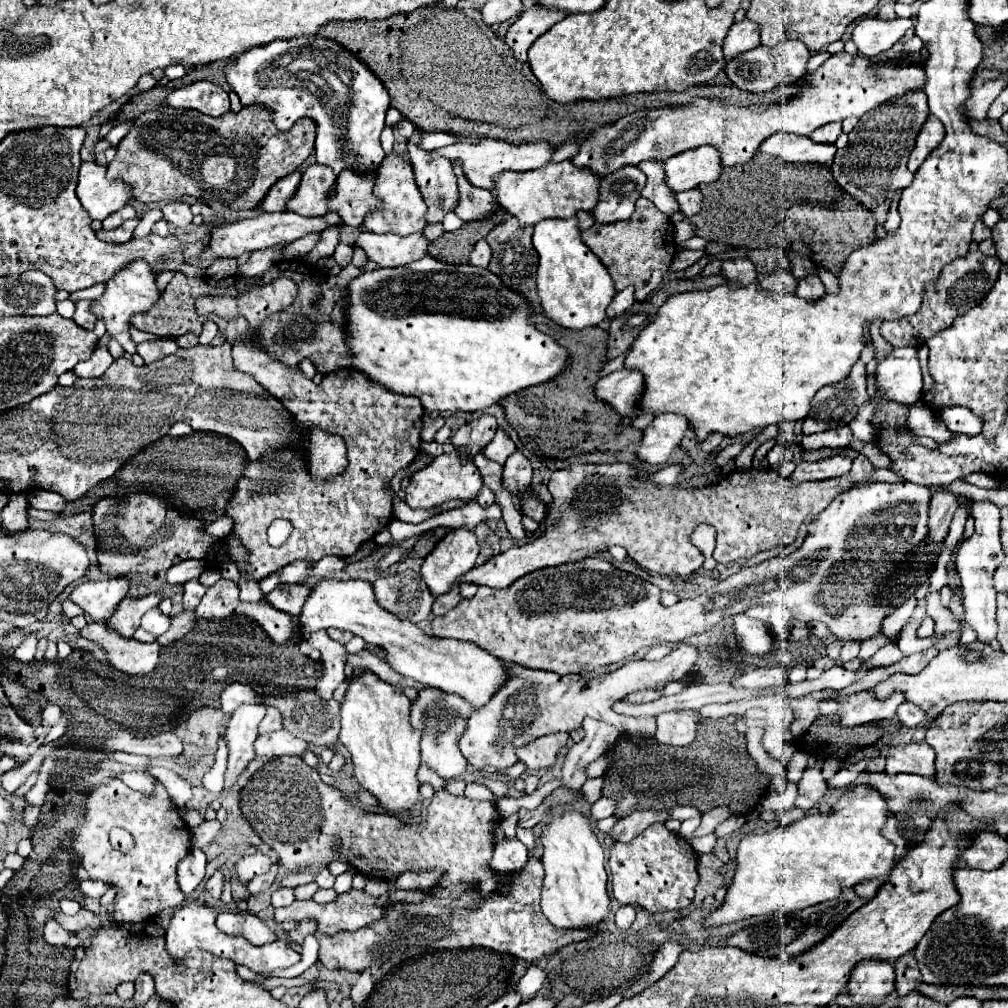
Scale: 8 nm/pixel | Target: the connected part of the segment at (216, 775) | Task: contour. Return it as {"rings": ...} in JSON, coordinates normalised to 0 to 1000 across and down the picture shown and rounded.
{"rings":[[[220,729],[216,735],[216,744],[214,747],[214,755],[209,764],[201,771],[201,780],[205,783],[210,783],[213,787],[218,787],[222,780],[222,769],[225,763],[226,742],[223,736],[223,746],[217,746],[217,736],[223,734],[223,729]]]}

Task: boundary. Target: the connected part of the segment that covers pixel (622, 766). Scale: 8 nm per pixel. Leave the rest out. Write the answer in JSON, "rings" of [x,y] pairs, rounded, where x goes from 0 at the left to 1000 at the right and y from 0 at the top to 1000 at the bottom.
{"rings":[[[729,710],[693,714],[689,734],[678,742],[654,738],[650,732],[614,730],[604,746],[610,752],[598,768],[598,788],[612,796],[612,812],[630,804],[668,800],[689,800],[695,806],[721,800],[725,808],[739,810],[751,804],[765,778],[765,772],[751,764],[749,754],[743,754],[739,728],[729,724]]]}

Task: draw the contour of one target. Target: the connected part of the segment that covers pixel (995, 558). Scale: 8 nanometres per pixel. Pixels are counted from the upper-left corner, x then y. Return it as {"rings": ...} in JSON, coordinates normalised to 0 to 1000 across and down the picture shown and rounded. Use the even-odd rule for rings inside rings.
{"rings":[[[973,496],[965,502],[963,512],[967,516],[967,528],[963,534],[959,534],[949,548],[949,567],[953,573],[953,587],[955,587],[955,603],[957,603],[957,615],[967,623],[973,637],[981,637],[989,629],[989,617],[987,617],[987,583],[985,583],[985,569],[989,562],[995,558],[997,550],[993,546],[991,538],[991,504],[981,498]]]}

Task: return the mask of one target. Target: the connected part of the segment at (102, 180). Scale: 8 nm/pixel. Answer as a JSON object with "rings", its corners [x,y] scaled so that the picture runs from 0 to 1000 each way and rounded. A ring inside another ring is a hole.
{"rings":[[[82,161],[78,169],[76,196],[90,218],[104,218],[130,198],[130,187],[120,179],[106,179],[104,173],[104,165],[96,161]]]}

